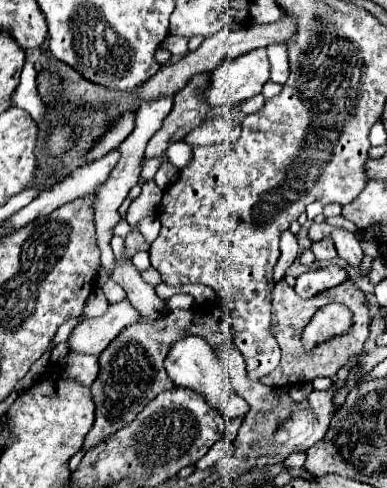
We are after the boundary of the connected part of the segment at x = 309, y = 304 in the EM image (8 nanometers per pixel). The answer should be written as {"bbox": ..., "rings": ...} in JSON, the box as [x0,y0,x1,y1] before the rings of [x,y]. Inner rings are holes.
{"bbox":[261,278,371,388],"rings":[[[351,278],[345,280],[343,284],[335,286],[335,288],[329,288],[327,292],[319,292],[311,298],[299,298],[285,280],[279,280],[275,284],[275,290],[273,290],[273,324],[271,324],[271,332],[273,332],[273,336],[277,336],[283,358],[279,362],[279,368],[275,368],[275,372],[271,372],[271,376],[265,376],[261,380],[263,384],[267,384],[271,388],[283,388],[283,386],[295,386],[299,382],[311,382],[319,376],[335,376],[341,366],[345,366],[349,360],[361,356],[363,344],[365,344],[365,340],[371,332],[371,314],[369,314],[367,296]],[[331,302],[347,304],[351,308],[351,312],[355,316],[355,330],[339,336],[337,340],[323,342],[315,352],[303,352],[303,346],[301,346],[303,328],[309,324],[311,316],[321,306],[331,304]]]}

